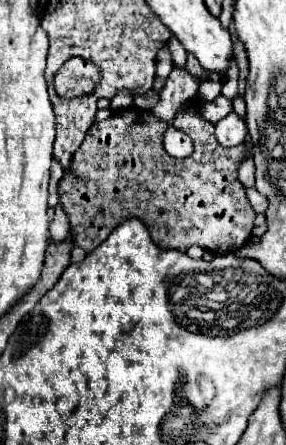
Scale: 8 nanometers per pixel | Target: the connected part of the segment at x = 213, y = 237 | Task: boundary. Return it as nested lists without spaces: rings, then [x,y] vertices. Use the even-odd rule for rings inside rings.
[[[198,100],[184,102],[176,118],[170,122],[176,130],[192,138],[194,152],[188,158],[172,158],[162,144],[162,136],[170,124],[156,118],[150,110],[140,110],[136,106],[114,110],[110,118],[88,130],[84,142],[72,156],[70,170],[66,170],[58,182],[60,204],[70,218],[74,246],[92,252],[122,220],[130,216],[136,216],[146,224],[158,246],[176,248],[180,252],[186,252],[190,246],[200,246],[216,256],[222,256],[240,250],[250,240],[256,212],[248,202],[244,186],[238,182],[238,168],[248,154],[248,146],[240,144],[238,148],[222,148],[214,140],[214,124],[200,114],[200,108]]]

